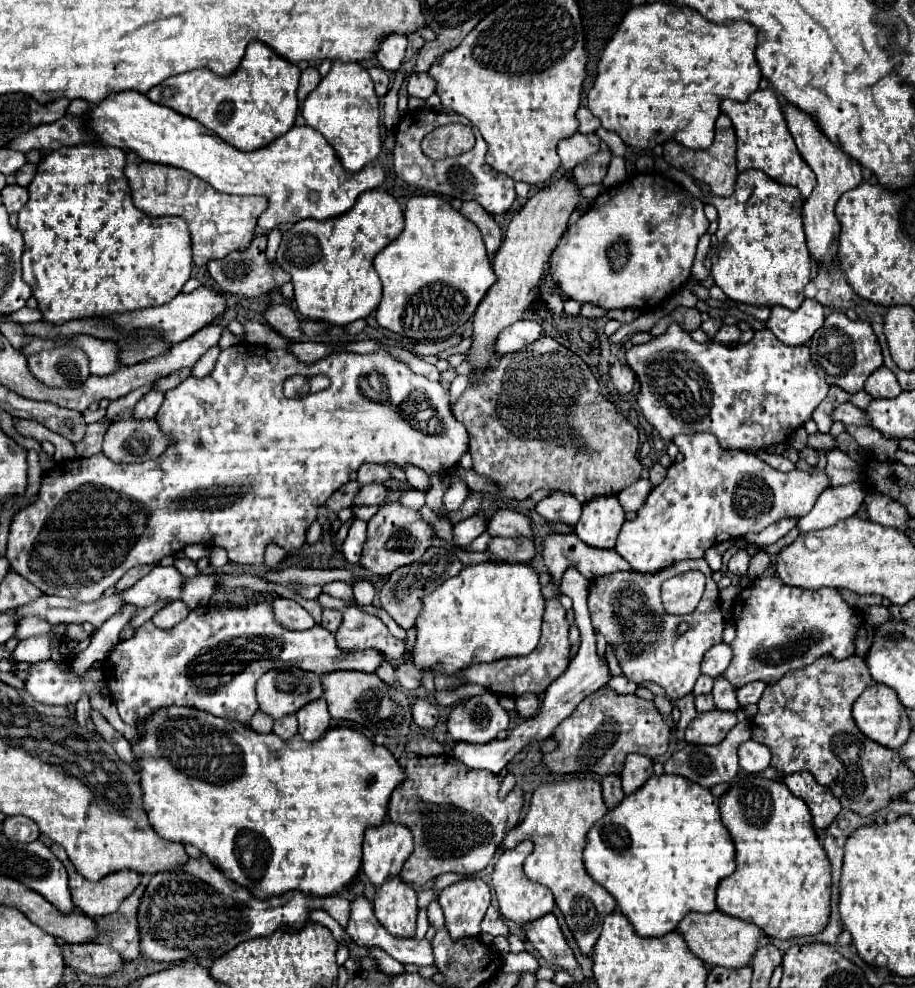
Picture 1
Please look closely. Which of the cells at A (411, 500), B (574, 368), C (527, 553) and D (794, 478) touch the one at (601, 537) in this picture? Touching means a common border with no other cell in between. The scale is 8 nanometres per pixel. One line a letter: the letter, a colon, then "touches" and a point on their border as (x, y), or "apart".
A: apart
B: touches (599, 496)
C: apart
D: touches (618, 534)

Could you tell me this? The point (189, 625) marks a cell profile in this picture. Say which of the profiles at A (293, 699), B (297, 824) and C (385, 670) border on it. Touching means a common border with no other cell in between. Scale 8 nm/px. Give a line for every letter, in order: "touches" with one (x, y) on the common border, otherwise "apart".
A: touches (280, 669)
B: touches (199, 710)
C: touches (379, 665)

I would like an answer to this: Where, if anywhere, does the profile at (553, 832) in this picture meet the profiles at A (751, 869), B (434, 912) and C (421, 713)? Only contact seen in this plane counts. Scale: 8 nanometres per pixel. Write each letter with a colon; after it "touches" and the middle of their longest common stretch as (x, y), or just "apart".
A: apart
B: apart
C: apart

